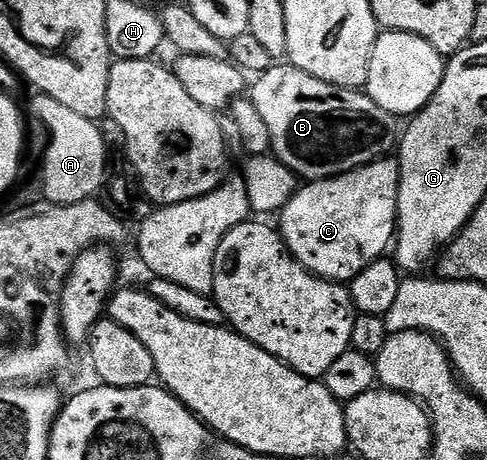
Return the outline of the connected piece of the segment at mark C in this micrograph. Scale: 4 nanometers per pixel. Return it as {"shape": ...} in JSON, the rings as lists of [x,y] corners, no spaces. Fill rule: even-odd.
{"shape":[[[385,156],[333,178],[309,181],[301,185],[285,204],[278,218],[284,243],[287,244],[293,258],[303,264],[311,274],[318,278],[326,278],[329,282],[348,284],[354,276],[358,276],[358,272],[362,272],[362,268],[366,268],[371,262],[377,262],[389,253],[398,234],[396,213],[400,191],[400,167],[390,159],[391,157]]]}

